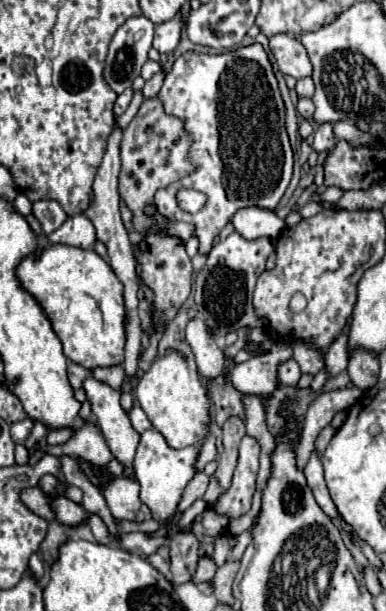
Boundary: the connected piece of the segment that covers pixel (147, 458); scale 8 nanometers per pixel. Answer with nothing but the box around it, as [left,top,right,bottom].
[134,428,198,520]

